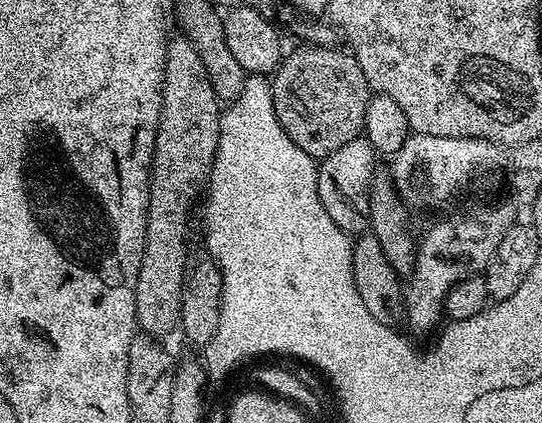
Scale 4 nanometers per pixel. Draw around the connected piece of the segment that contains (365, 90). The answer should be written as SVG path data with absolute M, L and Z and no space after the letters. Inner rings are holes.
M298 44L283 57L272 75L280 128L288 132L288 140L296 148L304 148L315 160L344 148L348 140L360 137L364 128L364 112L372 91L353 53L343 50L333 50L330 44Z

